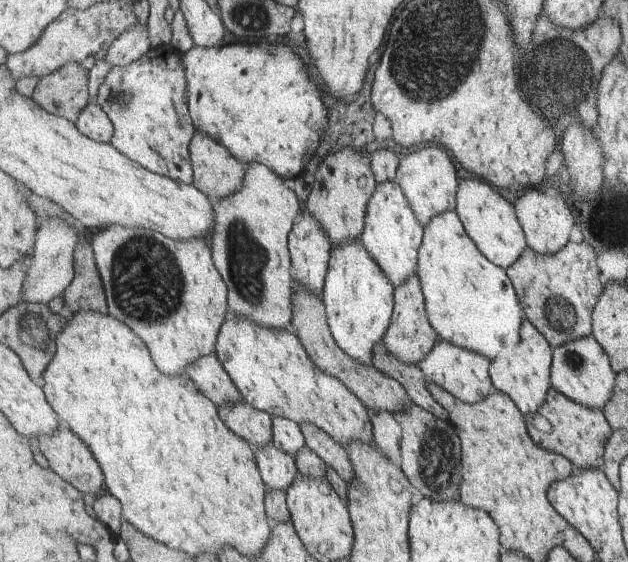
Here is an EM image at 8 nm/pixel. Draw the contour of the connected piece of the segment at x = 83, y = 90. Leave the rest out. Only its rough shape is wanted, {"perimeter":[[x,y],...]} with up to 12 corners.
{"perimeter":[[69,62],[40,78],[33,98],[76,123],[90,102],[90,71]]}

